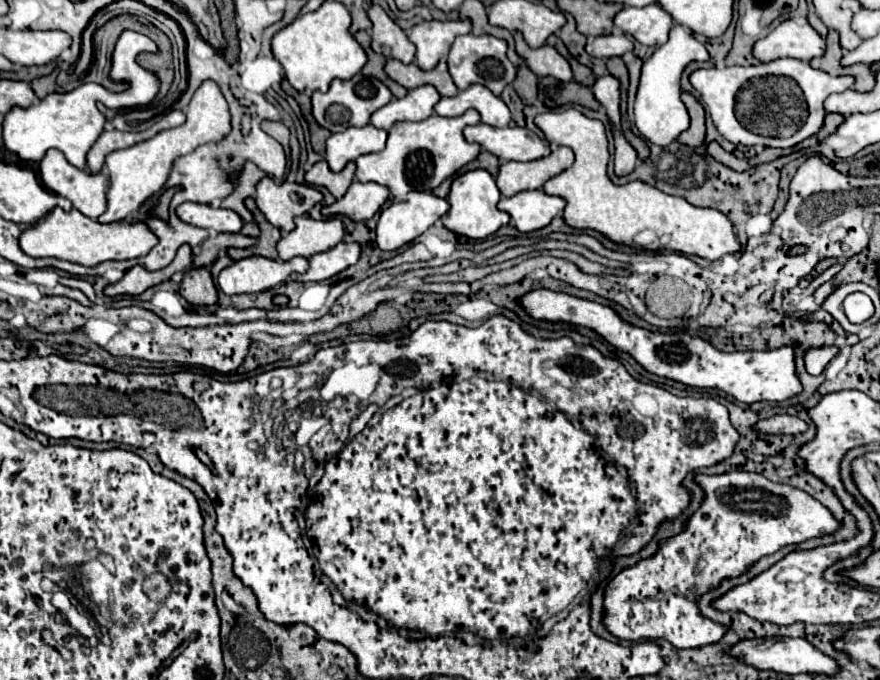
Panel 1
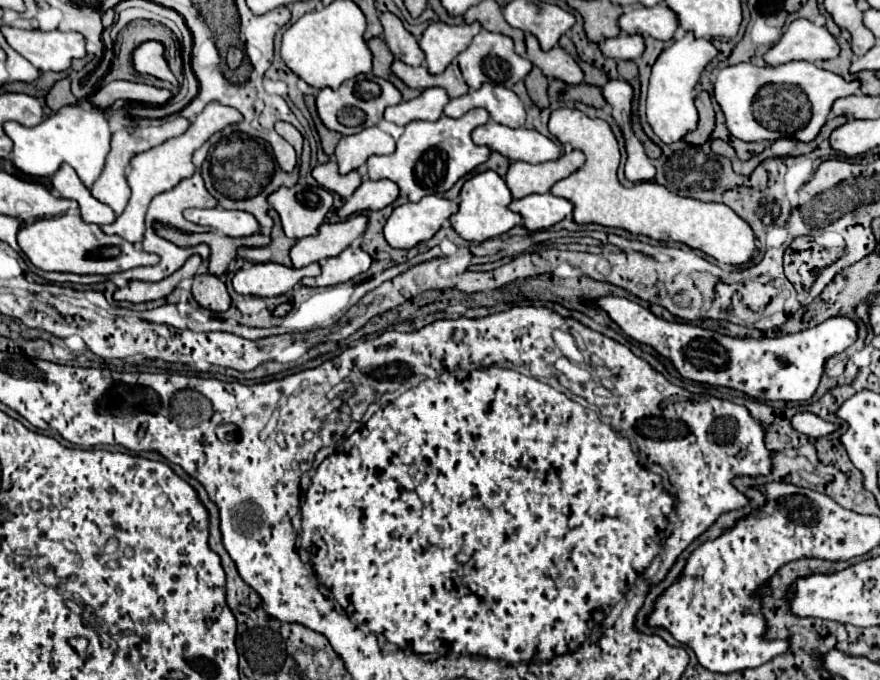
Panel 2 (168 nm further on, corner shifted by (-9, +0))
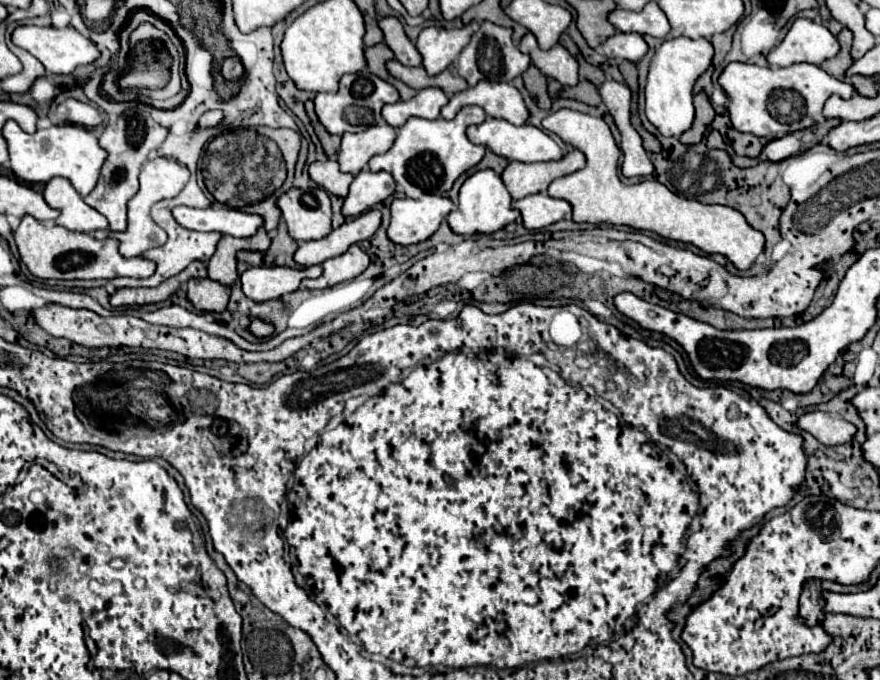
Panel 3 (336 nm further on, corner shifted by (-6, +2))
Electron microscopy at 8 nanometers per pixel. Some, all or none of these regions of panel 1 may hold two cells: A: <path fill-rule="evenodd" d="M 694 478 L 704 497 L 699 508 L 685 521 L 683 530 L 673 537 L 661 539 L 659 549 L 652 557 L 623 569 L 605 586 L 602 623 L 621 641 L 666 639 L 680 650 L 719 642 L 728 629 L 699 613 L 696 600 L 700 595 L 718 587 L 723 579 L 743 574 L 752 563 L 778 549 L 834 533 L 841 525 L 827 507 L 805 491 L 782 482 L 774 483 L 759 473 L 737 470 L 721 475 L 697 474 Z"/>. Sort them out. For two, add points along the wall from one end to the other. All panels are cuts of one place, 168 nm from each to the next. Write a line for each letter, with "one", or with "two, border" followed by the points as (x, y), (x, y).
A: one

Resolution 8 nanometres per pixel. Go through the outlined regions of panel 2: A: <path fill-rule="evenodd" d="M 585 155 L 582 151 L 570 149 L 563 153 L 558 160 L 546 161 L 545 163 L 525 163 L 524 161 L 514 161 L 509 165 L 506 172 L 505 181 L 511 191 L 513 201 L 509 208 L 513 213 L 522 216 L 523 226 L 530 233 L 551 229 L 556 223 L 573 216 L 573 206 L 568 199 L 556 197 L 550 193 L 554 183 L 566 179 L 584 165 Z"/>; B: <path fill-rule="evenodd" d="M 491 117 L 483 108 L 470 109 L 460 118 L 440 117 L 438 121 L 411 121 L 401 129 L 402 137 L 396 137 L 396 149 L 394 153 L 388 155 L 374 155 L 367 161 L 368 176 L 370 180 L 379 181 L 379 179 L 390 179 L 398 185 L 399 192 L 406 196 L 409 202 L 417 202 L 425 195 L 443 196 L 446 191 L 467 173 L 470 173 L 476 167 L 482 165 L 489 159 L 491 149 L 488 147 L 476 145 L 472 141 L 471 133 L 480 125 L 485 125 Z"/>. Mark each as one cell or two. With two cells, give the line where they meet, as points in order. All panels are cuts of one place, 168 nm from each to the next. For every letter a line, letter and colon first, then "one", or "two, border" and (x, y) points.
A: two, border (549, 192), (532, 193), (513, 199)
B: one

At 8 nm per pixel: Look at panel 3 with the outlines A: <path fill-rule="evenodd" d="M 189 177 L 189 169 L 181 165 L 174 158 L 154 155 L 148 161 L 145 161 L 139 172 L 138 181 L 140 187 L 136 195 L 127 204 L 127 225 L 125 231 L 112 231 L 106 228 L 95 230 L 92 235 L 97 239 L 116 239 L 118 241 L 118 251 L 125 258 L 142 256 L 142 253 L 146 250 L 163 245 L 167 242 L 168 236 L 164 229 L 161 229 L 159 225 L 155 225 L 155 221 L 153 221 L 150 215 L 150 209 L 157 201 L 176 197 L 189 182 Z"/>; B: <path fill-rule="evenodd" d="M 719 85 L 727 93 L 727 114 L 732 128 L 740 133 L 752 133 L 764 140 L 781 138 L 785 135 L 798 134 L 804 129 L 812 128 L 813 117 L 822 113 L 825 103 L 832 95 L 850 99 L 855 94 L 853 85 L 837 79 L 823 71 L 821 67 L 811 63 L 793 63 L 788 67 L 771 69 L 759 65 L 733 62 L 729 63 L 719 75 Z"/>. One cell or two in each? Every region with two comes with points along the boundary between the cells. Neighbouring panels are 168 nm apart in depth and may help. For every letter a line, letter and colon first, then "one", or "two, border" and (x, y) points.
A: one
B: one

